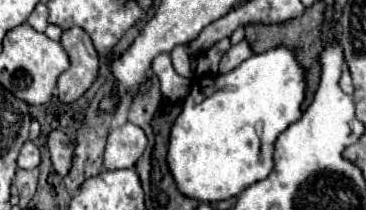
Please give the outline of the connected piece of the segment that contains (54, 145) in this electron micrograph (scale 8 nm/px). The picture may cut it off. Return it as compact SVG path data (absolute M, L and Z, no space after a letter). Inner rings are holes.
M52 131L48 135L48 149L50 149L52 165L56 173L60 177L66 177L74 159L74 143L62 131Z

